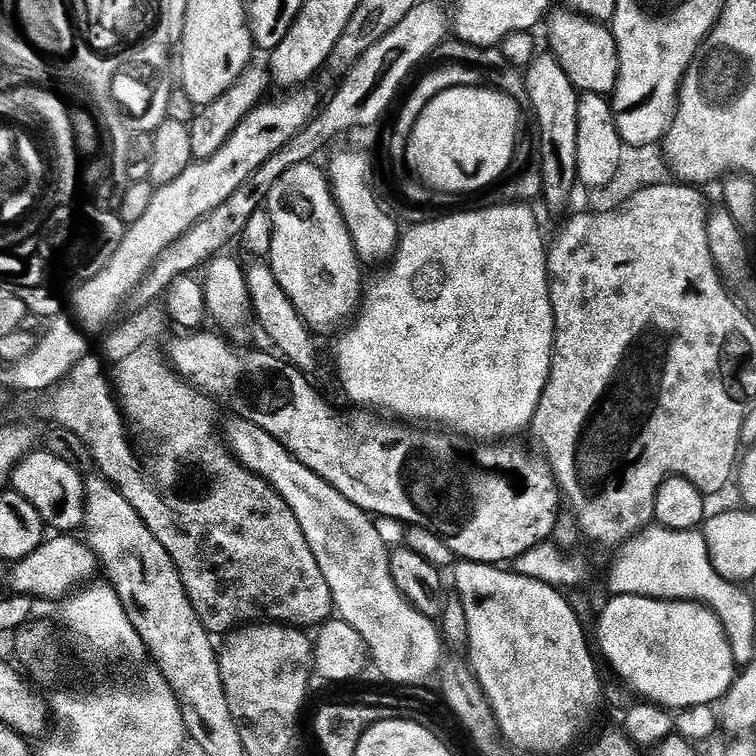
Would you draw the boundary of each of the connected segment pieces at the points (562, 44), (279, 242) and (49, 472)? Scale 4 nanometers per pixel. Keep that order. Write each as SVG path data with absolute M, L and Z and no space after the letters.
M573 10L565 11L553 11L546 20L548 44L552 47L549 48L551 55L555 56L556 61L562 66L562 70L566 70L566 78L570 78L577 93L593 92L607 97L616 90L620 69L618 46L612 36L611 27L605 26L599 20L581 16L580 13Z
M309 162L286 170L286 174L274 182L266 203L272 220L272 245L267 263L294 310L312 330L332 328L347 316L357 315L361 307L362 267L325 169L316 166Z
M33 450L20 461L12 470L10 477L11 487L22 498L26 498L26 502L30 502L30 506L34 506L34 510L38 510L38 514L43 518L45 525L49 529L54 529L60 534L72 534L84 527L84 480L81 473L75 472L70 466L66 466L66 462L61 462L59 458L54 458L54 454L43 450Z

